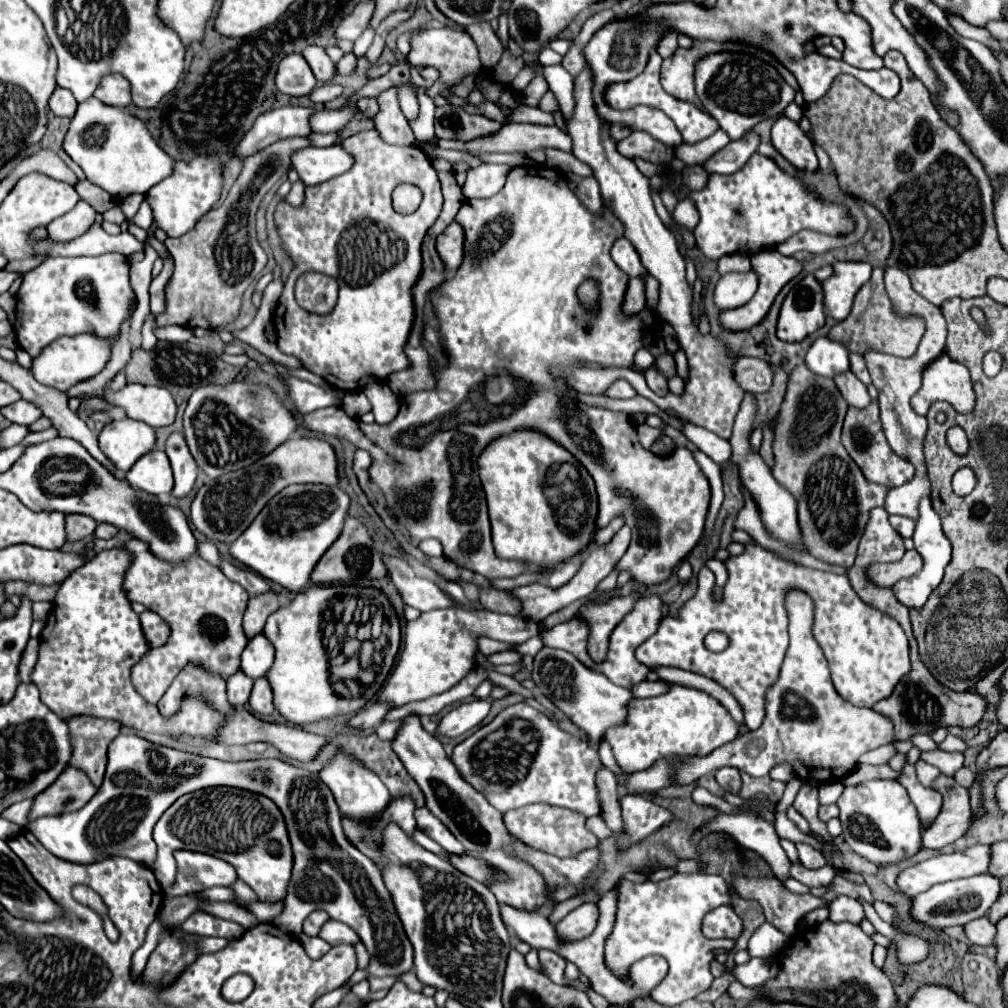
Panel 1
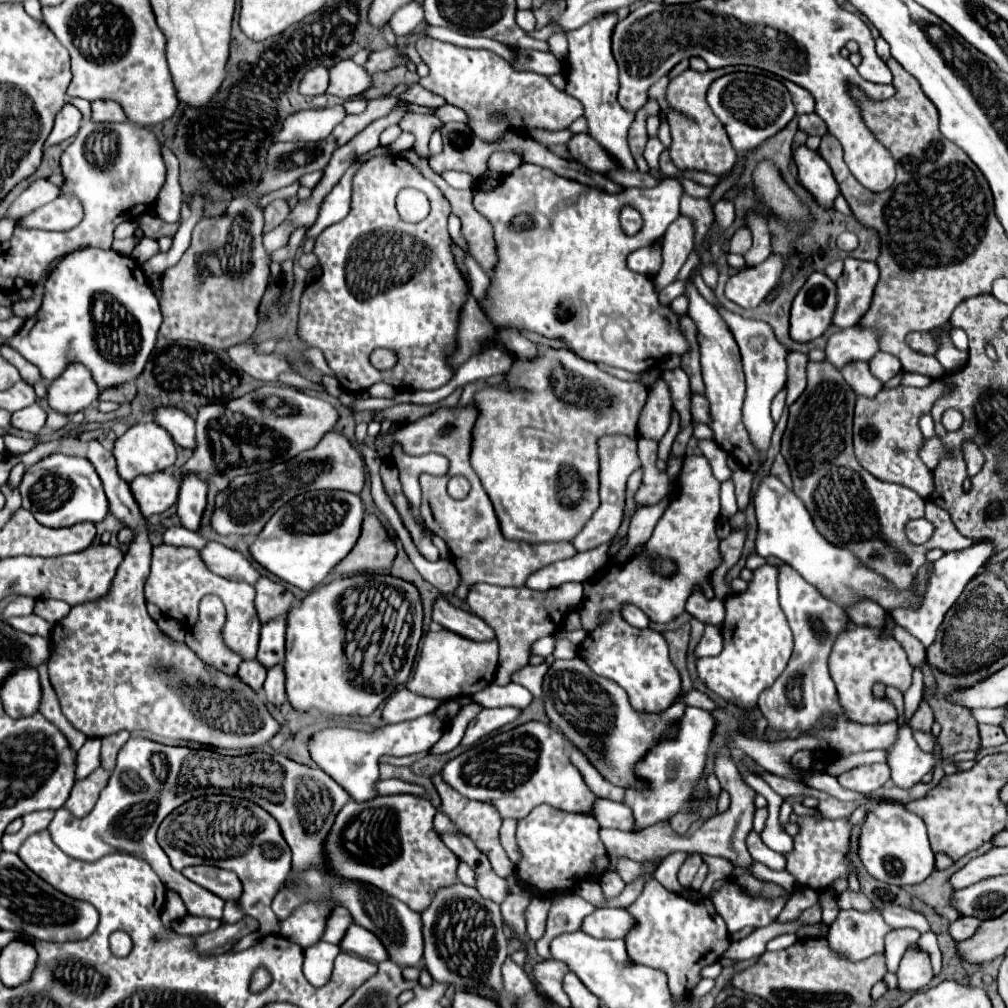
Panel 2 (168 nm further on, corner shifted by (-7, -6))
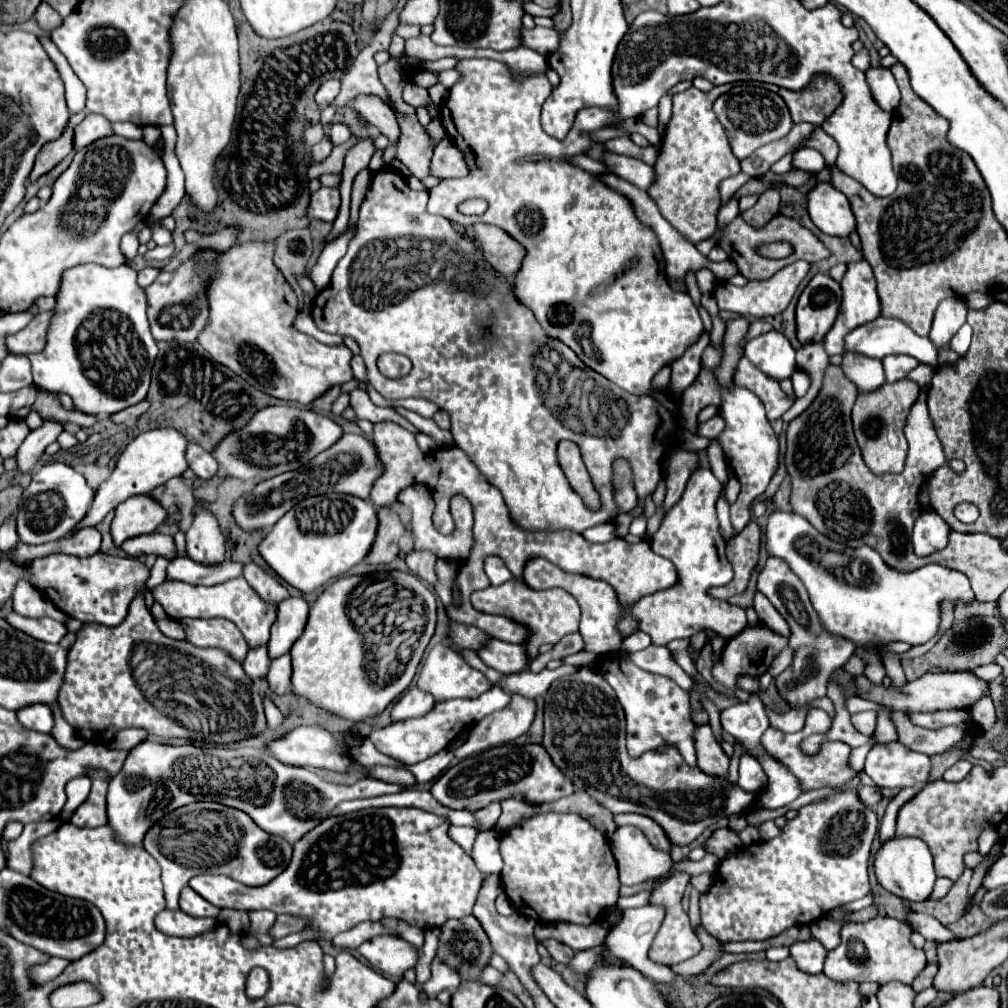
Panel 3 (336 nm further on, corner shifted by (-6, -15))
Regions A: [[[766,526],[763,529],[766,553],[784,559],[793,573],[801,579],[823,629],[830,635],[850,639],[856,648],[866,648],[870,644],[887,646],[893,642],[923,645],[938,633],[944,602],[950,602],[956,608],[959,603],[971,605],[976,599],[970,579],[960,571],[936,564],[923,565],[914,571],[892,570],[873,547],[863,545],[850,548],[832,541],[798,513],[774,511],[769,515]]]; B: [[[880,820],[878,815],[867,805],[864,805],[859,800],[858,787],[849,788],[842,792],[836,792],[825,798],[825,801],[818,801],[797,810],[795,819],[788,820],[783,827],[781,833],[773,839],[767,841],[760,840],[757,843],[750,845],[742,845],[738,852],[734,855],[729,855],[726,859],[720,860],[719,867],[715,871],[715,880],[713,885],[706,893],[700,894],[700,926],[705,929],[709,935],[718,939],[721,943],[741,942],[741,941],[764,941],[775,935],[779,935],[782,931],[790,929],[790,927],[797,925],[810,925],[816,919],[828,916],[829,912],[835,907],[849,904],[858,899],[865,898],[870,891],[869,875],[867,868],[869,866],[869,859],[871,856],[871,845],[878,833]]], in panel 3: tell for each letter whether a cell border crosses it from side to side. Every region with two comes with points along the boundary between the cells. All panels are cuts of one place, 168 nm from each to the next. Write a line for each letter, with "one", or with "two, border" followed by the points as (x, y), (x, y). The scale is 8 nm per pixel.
A: one
B: one

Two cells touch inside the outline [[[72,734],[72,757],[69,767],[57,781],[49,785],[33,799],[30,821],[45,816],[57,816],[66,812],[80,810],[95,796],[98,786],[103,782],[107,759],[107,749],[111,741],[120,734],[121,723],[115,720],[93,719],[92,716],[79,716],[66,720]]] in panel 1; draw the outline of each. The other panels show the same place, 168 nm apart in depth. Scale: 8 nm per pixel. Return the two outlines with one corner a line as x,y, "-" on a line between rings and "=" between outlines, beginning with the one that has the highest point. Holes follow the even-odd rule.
79,716
66,720
66,724
72,734
73,752
69,766
86,772
95,787
101,786
108,762
107,749
120,734
121,723
=
69,766
57,781
33,799
30,821
80,810
95,796
97,789
86,772

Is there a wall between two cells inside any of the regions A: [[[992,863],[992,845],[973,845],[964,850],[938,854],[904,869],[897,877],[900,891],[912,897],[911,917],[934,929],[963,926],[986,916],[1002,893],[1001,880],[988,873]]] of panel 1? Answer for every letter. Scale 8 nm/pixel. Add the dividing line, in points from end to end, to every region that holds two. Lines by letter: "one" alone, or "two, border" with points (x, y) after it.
A: two, border (987, 873), (983, 872), (936, 883), (913, 898)

